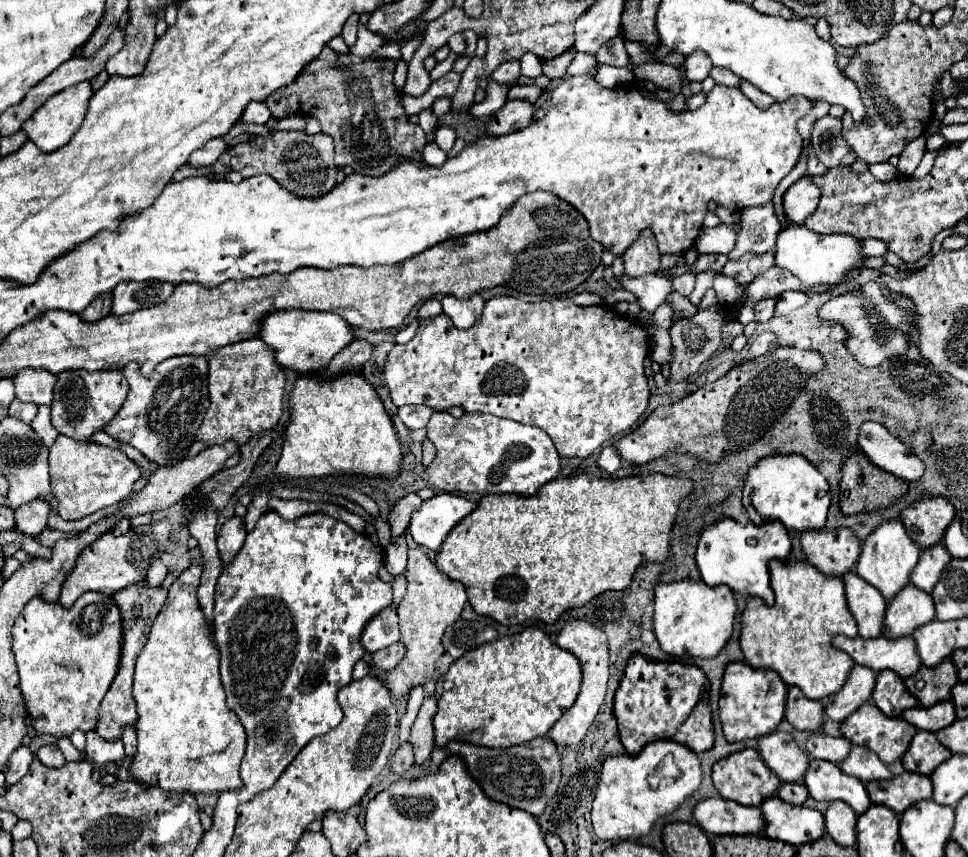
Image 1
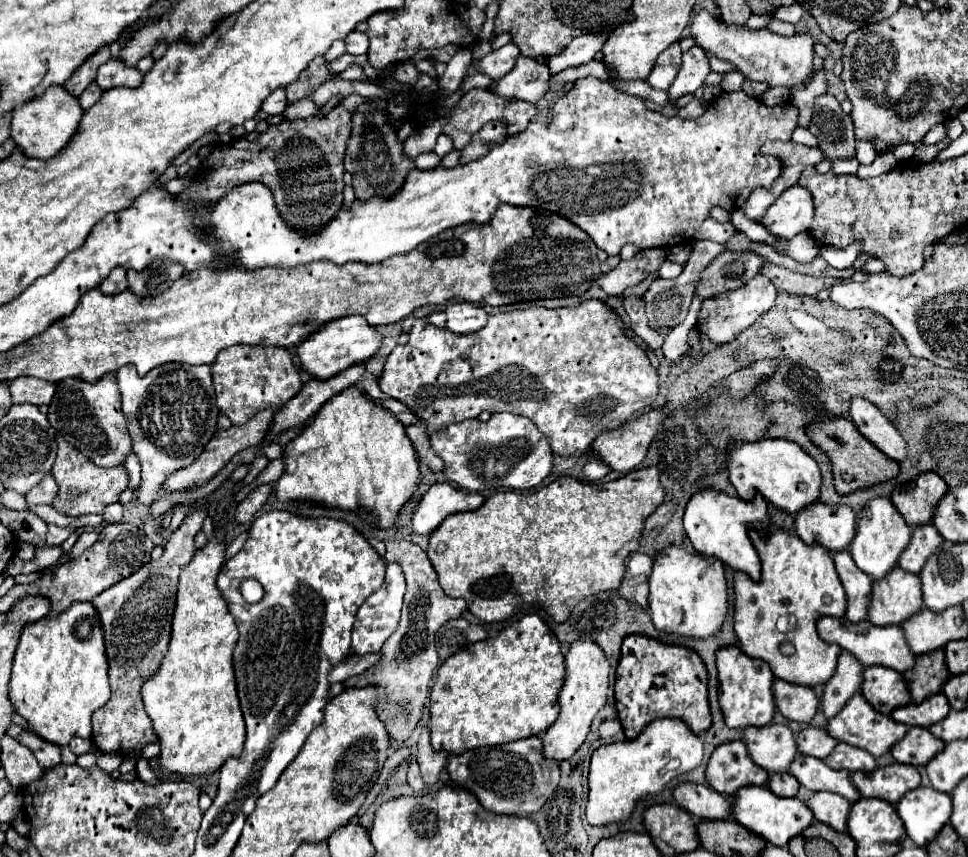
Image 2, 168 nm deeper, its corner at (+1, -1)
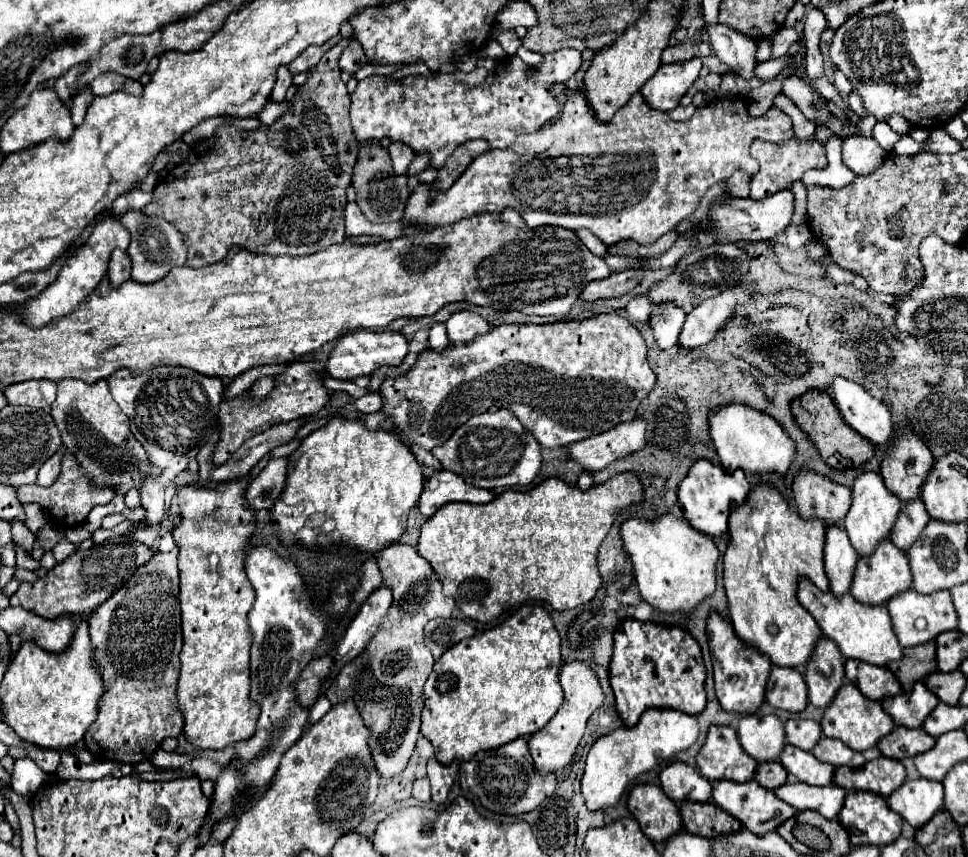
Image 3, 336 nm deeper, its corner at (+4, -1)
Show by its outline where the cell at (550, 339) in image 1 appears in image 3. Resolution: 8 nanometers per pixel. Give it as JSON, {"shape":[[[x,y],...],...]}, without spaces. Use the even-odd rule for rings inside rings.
{"shape":[[[612,311],[598,313],[582,321],[558,321],[546,325],[500,323],[482,337],[462,345],[450,343],[440,353],[424,349],[408,373],[402,377],[384,379],[380,385],[380,395],[386,401],[382,411],[394,417],[394,423],[400,429],[400,439],[406,445],[420,445],[430,451],[432,447],[442,445],[454,433],[454,429],[464,425],[472,415],[480,415],[496,405],[510,409],[522,421],[522,425],[534,433],[542,447],[556,449],[568,447],[592,435],[600,435],[618,423],[632,421],[636,417],[636,407],[654,389],[654,383],[656,375],[648,365],[646,343],[640,331],[628,319]],[[586,383],[594,383],[594,387],[586,387]],[[580,387],[584,387],[584,399],[578,397]],[[584,403],[588,407],[584,407]]]}

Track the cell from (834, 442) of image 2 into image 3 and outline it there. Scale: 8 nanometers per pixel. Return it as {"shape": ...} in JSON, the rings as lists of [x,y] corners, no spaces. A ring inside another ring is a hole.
{"shape":[[[806,393],[806,397],[794,399],[792,415],[794,415],[798,427],[802,431],[806,431],[808,437],[814,441],[816,449],[820,451],[820,455],[828,467],[854,469],[874,457],[874,445],[870,441],[866,441],[862,435],[854,433],[854,429],[850,429],[850,425],[846,425],[846,421],[842,421],[838,407],[834,405],[834,401],[828,393]]]}

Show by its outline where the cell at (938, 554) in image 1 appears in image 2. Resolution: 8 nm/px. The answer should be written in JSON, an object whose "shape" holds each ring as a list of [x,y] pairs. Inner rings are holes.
{"shape":[[[917,525],[917,529],[913,529],[913,537],[909,541],[909,545],[905,547],[905,553],[901,553],[901,569],[909,571],[909,573],[919,573],[925,565],[925,561],[929,559],[929,555],[941,545],[943,537],[937,533],[937,529],[933,529],[931,525]]]}

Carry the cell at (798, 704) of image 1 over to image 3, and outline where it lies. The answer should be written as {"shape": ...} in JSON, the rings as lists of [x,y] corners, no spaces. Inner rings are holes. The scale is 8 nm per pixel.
{"shape":[[[774,665],[766,683],[766,701],[776,709],[802,713],[808,705],[808,687],[804,677],[796,669],[778,669]]]}

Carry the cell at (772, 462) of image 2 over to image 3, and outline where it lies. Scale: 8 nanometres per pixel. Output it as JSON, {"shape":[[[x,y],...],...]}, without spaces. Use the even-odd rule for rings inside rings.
{"shape":[[[732,403],[728,407],[720,407],[710,413],[710,437],[716,445],[718,457],[726,473],[734,473],[736,469],[742,469],[744,473],[752,475],[786,475],[790,465],[796,459],[796,445],[786,435],[786,431],[764,413],[758,413],[746,405]]]}

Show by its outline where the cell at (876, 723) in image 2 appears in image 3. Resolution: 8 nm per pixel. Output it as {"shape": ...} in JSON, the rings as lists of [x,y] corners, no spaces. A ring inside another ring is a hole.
{"shape":[[[844,685],[834,701],[830,703],[830,707],[824,711],[822,717],[822,731],[826,737],[834,737],[840,739],[842,743],[846,743],[850,749],[854,751],[866,751],[872,749],[874,745],[878,745],[878,741],[882,737],[886,737],[888,733],[892,733],[892,729],[896,727],[892,717],[882,709],[880,703],[876,701],[866,701],[866,697],[862,697],[862,693],[858,693],[856,685]]]}

